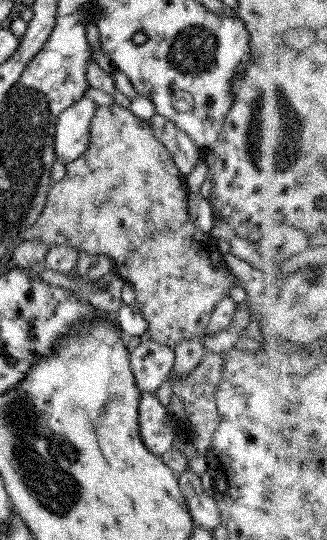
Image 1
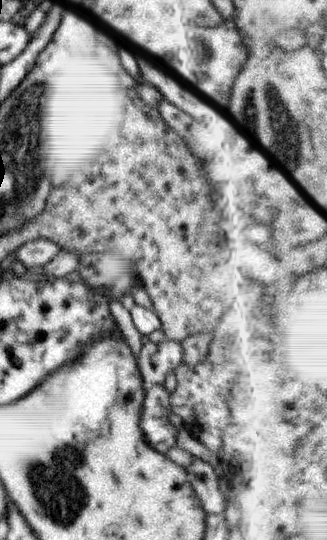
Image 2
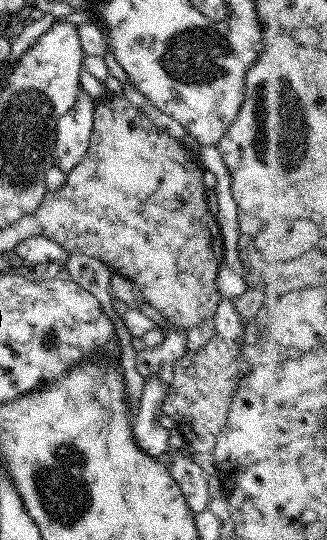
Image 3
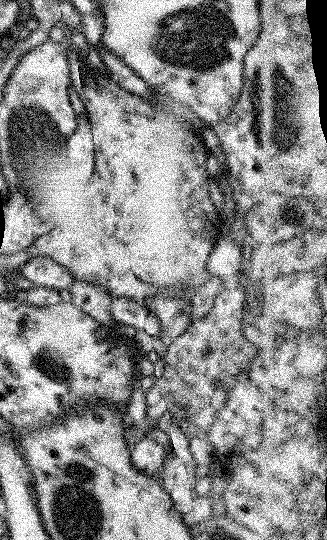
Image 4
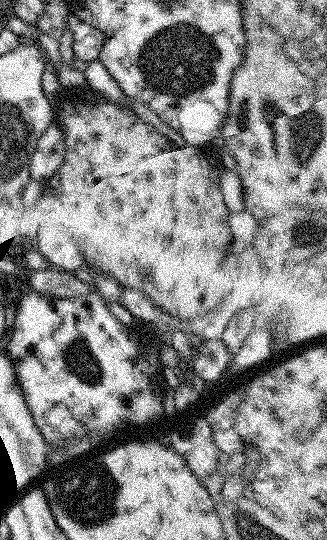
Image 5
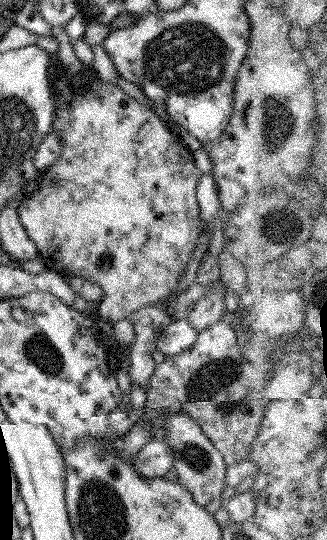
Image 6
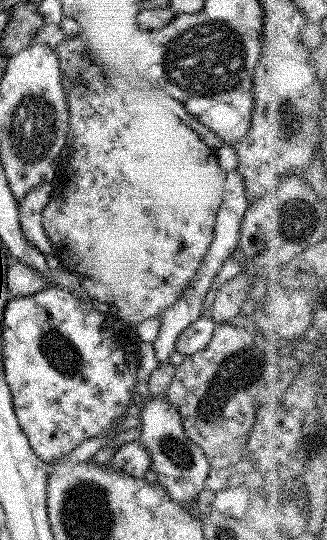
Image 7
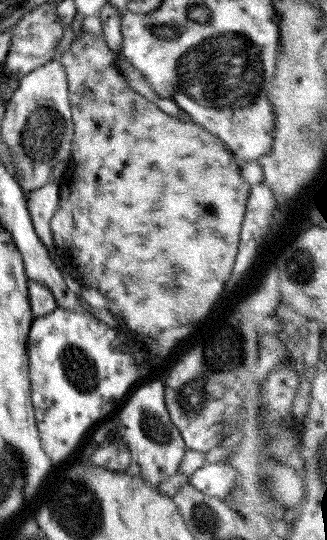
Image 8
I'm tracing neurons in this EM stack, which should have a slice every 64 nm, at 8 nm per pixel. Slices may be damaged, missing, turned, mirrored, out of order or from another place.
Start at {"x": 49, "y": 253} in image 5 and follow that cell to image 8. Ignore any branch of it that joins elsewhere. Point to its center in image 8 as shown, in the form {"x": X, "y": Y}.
{"x": 42, "y": 206}

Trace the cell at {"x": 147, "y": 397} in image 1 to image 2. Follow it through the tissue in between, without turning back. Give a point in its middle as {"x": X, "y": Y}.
{"x": 155, "y": 420}

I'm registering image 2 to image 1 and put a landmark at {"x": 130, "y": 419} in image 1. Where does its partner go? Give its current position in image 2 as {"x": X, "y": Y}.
{"x": 135, "y": 415}

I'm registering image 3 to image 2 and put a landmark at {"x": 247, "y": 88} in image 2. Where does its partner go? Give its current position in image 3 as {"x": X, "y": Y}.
{"x": 259, "y": 83}

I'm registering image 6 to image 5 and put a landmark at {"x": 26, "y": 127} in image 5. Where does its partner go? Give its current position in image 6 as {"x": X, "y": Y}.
{"x": 31, "y": 120}

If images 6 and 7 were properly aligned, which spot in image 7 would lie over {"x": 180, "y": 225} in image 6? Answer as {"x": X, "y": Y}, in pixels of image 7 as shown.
{"x": 200, "y": 225}

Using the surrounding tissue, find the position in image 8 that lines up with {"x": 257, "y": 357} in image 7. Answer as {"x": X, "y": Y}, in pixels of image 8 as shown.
{"x": 235, "y": 333}

